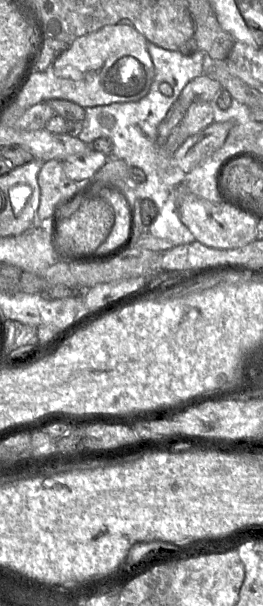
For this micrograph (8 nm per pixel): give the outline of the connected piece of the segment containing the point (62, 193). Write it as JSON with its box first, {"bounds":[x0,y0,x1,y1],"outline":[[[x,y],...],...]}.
{"bounds":[32,159,94,232],"outline":[[[51,159],[42,162],[37,180],[40,188],[40,200],[32,227],[48,227],[50,232],[53,219],[51,215],[56,204],[70,196],[82,194],[87,184],[94,178],[86,182],[70,180],[64,173],[62,160]]]}

